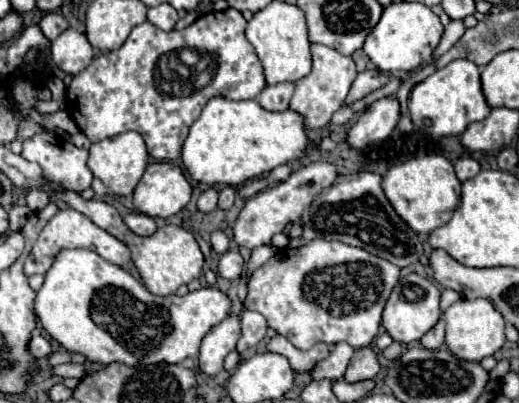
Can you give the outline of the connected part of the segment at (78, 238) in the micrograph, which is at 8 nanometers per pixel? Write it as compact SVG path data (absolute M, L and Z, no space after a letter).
M64 207L64 209L60 209L58 215L54 215L54 217L48 221L48 225L42 229L38 241L34 243L30 255L28 255L26 261L24 261L24 273L26 273L28 277L30 277L30 275L36 275L36 273L42 273L42 275L44 275L44 273L52 267L52 263L54 263L54 259L56 259L56 255L58 255L60 251L64 251L64 249L78 249L78 247L82 247L82 249L92 249L92 251L96 251L102 259L106 259L108 263L114 263L114 265L120 265L120 267L126 265L126 263L130 263L130 249L128 249L122 241L118 241L118 239L112 237L108 231L100 229L98 225L94 225L94 223L92 223L88 217L84 217L82 213Z

